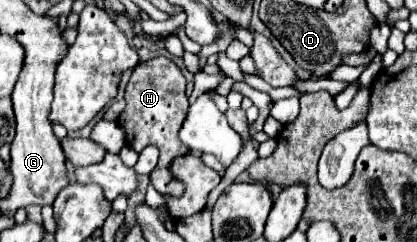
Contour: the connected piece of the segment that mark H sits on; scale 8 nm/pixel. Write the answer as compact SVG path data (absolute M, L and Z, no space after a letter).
M160 55L156 58L138 64L132 71L124 98L126 98L126 108L118 118L118 124L126 132L126 142L132 146L136 152L146 148L148 144L158 146L160 150L160 162L152 170L150 178L154 180L154 188L160 194L170 194L170 196L180 196L182 194L182 184L174 182L168 174L168 166L176 156L182 156L188 152L188 148L178 140L178 130L186 118L188 112L188 98L184 94L186 90L186 80L180 68L169 58Z

